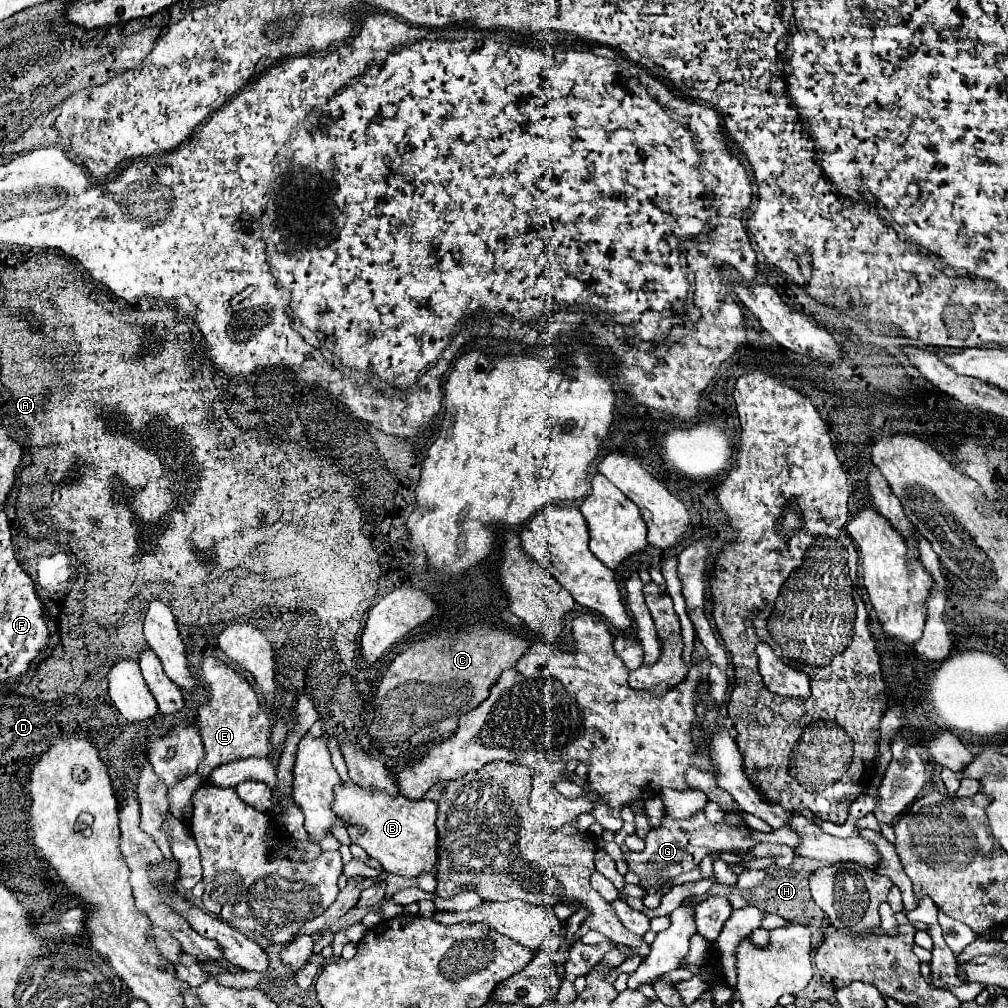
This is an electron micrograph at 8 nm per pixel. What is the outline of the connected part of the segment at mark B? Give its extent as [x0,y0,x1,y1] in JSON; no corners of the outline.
[333,783,437,879]

